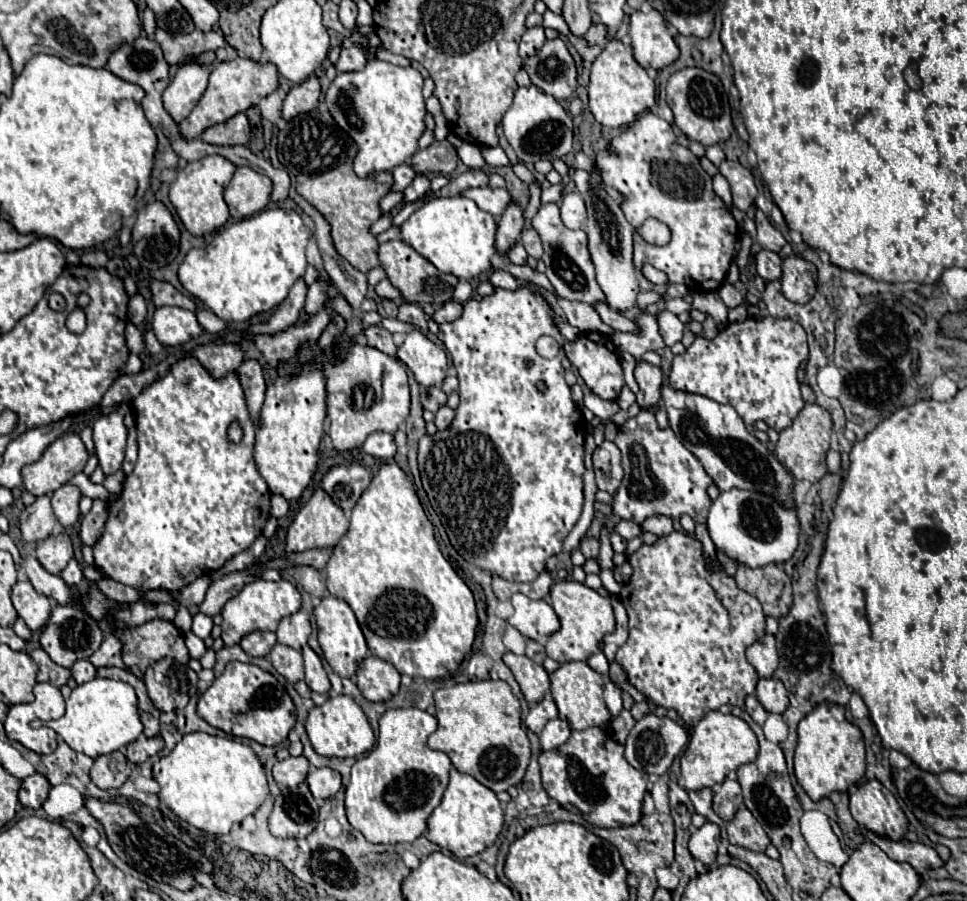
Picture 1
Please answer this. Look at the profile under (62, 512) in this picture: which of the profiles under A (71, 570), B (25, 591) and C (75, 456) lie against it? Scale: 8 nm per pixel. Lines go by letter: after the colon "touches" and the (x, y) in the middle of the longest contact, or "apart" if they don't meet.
A: apart
B: apart
C: touches (57, 488)

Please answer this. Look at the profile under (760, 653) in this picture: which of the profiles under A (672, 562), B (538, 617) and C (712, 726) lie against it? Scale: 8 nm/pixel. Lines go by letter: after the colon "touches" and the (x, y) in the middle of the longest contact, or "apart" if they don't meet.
A: touches (747, 658)
B: apart
C: apart

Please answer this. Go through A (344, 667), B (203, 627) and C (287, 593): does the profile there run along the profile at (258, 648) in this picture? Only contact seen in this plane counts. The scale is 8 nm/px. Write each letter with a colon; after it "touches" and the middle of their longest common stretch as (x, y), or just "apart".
A: apart
B: apart
C: touches (255, 631)

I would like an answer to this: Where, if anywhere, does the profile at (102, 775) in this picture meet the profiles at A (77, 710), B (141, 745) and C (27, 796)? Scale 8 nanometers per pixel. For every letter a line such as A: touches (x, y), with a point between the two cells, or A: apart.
A: touches (108, 753)
B: touches (126, 758)
C: apart

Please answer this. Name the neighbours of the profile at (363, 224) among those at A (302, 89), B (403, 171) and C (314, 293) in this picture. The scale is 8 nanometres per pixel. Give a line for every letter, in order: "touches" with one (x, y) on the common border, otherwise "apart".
A: touches (303, 112)
B: touches (393, 180)
C: apart

